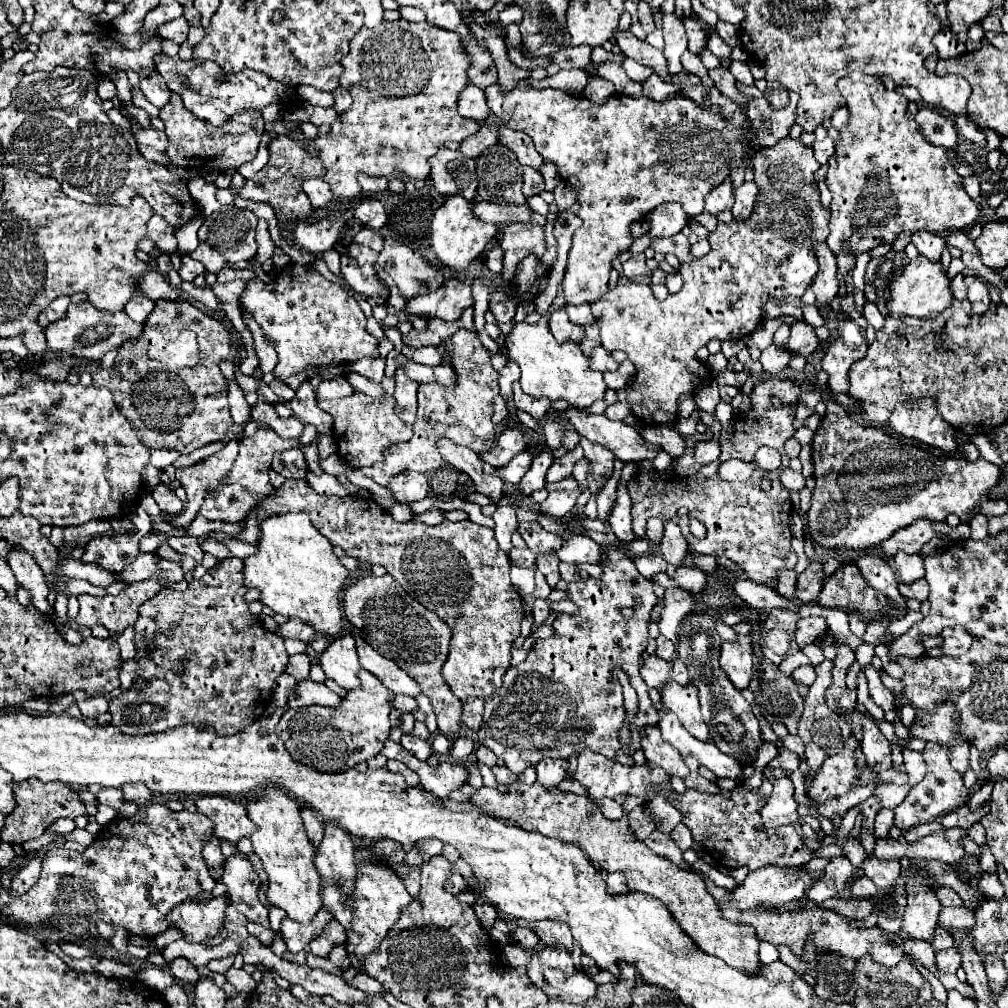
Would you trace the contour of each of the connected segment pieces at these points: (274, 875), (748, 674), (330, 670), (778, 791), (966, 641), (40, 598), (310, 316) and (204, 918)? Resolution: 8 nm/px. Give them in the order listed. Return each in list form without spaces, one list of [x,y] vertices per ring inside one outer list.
[[[266,787],[264,795],[246,805],[246,811],[248,817],[258,825],[258,831],[250,839],[254,853],[258,853],[264,871],[268,873],[268,901],[274,907],[284,909],[290,919],[298,923],[310,923],[322,907],[320,875],[312,863],[316,849],[304,831],[298,805],[290,799],[288,793],[272,791],[272,787]]]
[[[738,635],[734,641],[724,641],[722,655],[720,655],[720,667],[726,671],[728,679],[734,683],[736,689],[748,687],[754,675],[752,637]]]
[[[342,633],[340,637],[332,639],[328,649],[320,655],[320,667],[324,669],[326,677],[334,679],[344,689],[358,687],[358,671],[360,661],[354,647],[354,637],[350,633]]]
[[[780,777],[774,781],[774,791],[768,797],[768,803],[762,807],[762,821],[768,833],[782,825],[792,825],[798,821],[798,805],[792,793],[794,787],[790,777]]]
[[[946,627],[942,633],[942,639],[944,639],[942,651],[944,655],[950,655],[950,657],[964,655],[972,645],[970,641],[972,637],[968,635],[968,631],[964,631],[964,627]]]
[[[12,549],[8,553],[8,563],[16,575],[16,581],[32,593],[32,605],[42,613],[54,613],[52,605],[46,601],[46,595],[50,589],[46,587],[44,571],[40,571],[40,567],[32,559],[32,555],[28,555],[26,551],[20,551],[20,549]]]
[[[288,263],[270,283],[262,279],[248,281],[246,291],[240,295],[242,307],[252,313],[252,317],[260,323],[266,337],[274,343],[278,351],[278,365],[274,369],[276,379],[286,381],[290,375],[304,371],[306,367],[328,367],[328,365],[342,365],[352,363],[362,357],[380,357],[378,353],[378,339],[366,331],[366,317],[354,297],[342,291],[338,285],[324,279],[312,265],[298,265]]]
[[[214,897],[208,903],[196,903],[196,901],[182,901],[168,913],[168,923],[170,927],[176,927],[190,943],[202,943],[206,937],[214,937],[220,933],[222,921],[224,921],[224,911],[226,911],[228,899],[226,897]]]

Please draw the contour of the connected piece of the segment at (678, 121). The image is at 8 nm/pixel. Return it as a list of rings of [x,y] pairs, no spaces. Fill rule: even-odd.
[[[528,78],[520,80],[516,85],[516,89],[510,91],[510,93],[506,93],[506,95],[500,93],[500,85],[490,85],[484,93],[486,93],[486,101],[488,101],[490,111],[492,111],[498,119],[502,119],[502,123],[504,123],[506,127],[510,127],[512,131],[522,131],[522,133],[530,135],[532,141],[534,141],[534,145],[536,145],[536,151],[538,151],[544,159],[552,161],[552,163],[558,167],[560,177],[562,177],[566,183],[570,183],[572,187],[576,187],[576,191],[578,191],[576,201],[580,203],[578,217],[582,219],[582,227],[574,233],[574,243],[572,243],[572,249],[570,249],[570,253],[568,253],[568,267],[566,267],[566,275],[564,275],[564,281],[562,281],[562,287],[564,287],[564,293],[566,293],[566,303],[572,303],[572,305],[594,303],[596,299],[600,299],[600,295],[604,295],[604,291],[608,291],[608,273],[610,273],[610,269],[612,269],[612,259],[618,257],[620,253],[624,253],[624,251],[630,249],[632,237],[630,237],[630,233],[628,233],[628,227],[630,227],[634,221],[642,221],[644,215],[648,215],[650,211],[654,211],[654,209],[656,209],[658,205],[662,205],[662,203],[680,203],[688,217],[700,215],[700,213],[704,211],[704,197],[708,195],[708,191],[712,191],[714,187],[718,187],[718,185],[730,175],[732,167],[738,167],[738,165],[744,161],[744,155],[746,155],[746,149],[748,149],[748,147],[744,147],[744,145],[746,145],[746,143],[750,141],[750,137],[752,137],[750,133],[746,133],[746,135],[740,137],[740,130],[720,116],[718,108],[710,106],[710,101],[708,101],[708,99],[705,100],[704,104],[698,105],[690,99],[678,94],[671,95],[666,98],[666,101],[658,103],[658,101],[652,101],[652,99],[648,99],[648,97],[644,97],[644,95],[640,95],[640,97],[628,97],[628,95],[616,93],[616,95],[612,95],[608,101],[604,101],[602,105],[596,105],[596,103],[592,103],[592,101],[586,99],[586,97],[568,95],[568,93],[556,91],[556,89],[542,89],[542,91],[538,91],[538,89],[534,89],[529,85]]]

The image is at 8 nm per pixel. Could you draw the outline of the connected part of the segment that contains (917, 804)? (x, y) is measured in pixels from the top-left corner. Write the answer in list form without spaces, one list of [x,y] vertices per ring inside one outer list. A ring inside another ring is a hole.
[[[926,743],[926,749],[924,749],[924,761],[928,765],[928,773],[926,777],[908,793],[908,797],[904,799],[902,805],[898,805],[894,809],[896,813],[896,819],[894,819],[894,825],[902,831],[908,831],[910,827],[914,825],[920,825],[920,823],[928,823],[940,815],[944,815],[946,811],[952,811],[960,805],[966,805],[970,793],[963,783],[963,776],[956,772],[949,762],[948,749],[938,745],[938,743]]]

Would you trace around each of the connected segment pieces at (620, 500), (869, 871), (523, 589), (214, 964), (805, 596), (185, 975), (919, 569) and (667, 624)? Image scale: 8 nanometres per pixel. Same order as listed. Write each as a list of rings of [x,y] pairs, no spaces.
[[[626,481],[618,483],[616,491],[616,507],[612,509],[612,515],[608,517],[612,533],[620,543],[632,543],[636,539],[632,531],[632,521],[630,521],[630,495],[626,491]]]
[[[868,857],[864,861],[864,875],[868,879],[872,879],[876,883],[878,889],[888,889],[892,887],[898,877],[900,877],[900,861],[898,859],[890,859],[890,861],[884,861],[884,859],[876,859],[876,857]]]
[[[512,567],[510,571],[512,583],[522,597],[528,597],[534,593],[534,569],[524,569],[524,567]]]
[[[224,957],[224,959],[214,959],[208,963],[208,969],[210,971],[216,971],[216,973],[226,973],[234,963],[234,957]]]
[[[810,563],[804,573],[798,575],[796,583],[796,599],[800,603],[812,603],[818,599],[822,591],[824,575],[822,575],[822,565],[820,563]]]
[[[184,957],[174,959],[168,969],[170,969],[172,977],[174,977],[176,981],[182,981],[182,983],[192,983],[192,985],[194,985],[194,983],[200,979],[196,967],[194,967],[188,959],[184,959]]]
[[[898,551],[894,555],[894,567],[896,567],[896,573],[902,583],[912,583],[912,581],[924,577],[924,559],[920,553],[908,555],[904,551]]]
[[[670,587],[666,589],[664,595],[664,609],[658,617],[658,627],[660,633],[670,639],[672,643],[678,643],[678,629],[680,623],[690,615],[692,611],[692,603],[694,603],[694,595],[678,589],[678,587]]]

